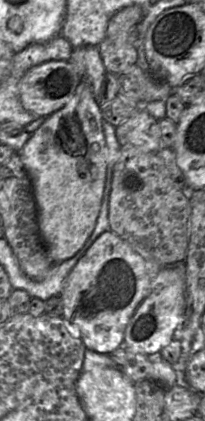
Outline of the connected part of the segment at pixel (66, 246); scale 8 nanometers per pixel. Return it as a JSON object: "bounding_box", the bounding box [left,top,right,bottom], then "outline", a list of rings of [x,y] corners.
{"bounding_box":[19,80,107,263],"outline":[[[83,80],[71,100],[46,117],[19,152],[31,180],[37,205],[38,227],[45,249],[54,263],[72,258],[85,244],[95,228],[100,212],[106,179],[107,149],[103,132],[101,105],[91,87]]]}

